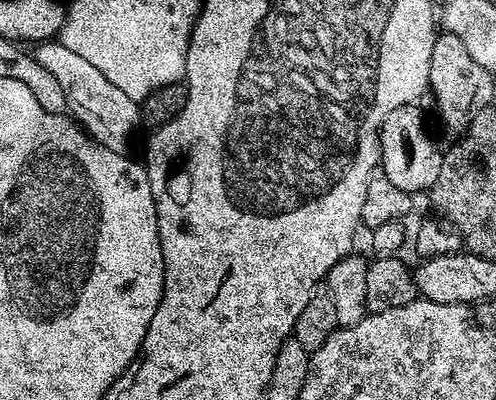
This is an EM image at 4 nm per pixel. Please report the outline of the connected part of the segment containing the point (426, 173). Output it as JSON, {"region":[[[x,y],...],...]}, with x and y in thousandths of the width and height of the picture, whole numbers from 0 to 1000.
{"region":[[[827,260],[813,270],[796,270],[768,305],[764,363],[768,393],[764,398],[766,433],[813,470],[813,480],[841,490],[845,480],[863,480],[873,473],[877,450],[885,450],[885,420],[889,418],[891,378],[881,375],[877,358],[865,348],[857,328],[857,295],[849,288],[847,263]]]}

